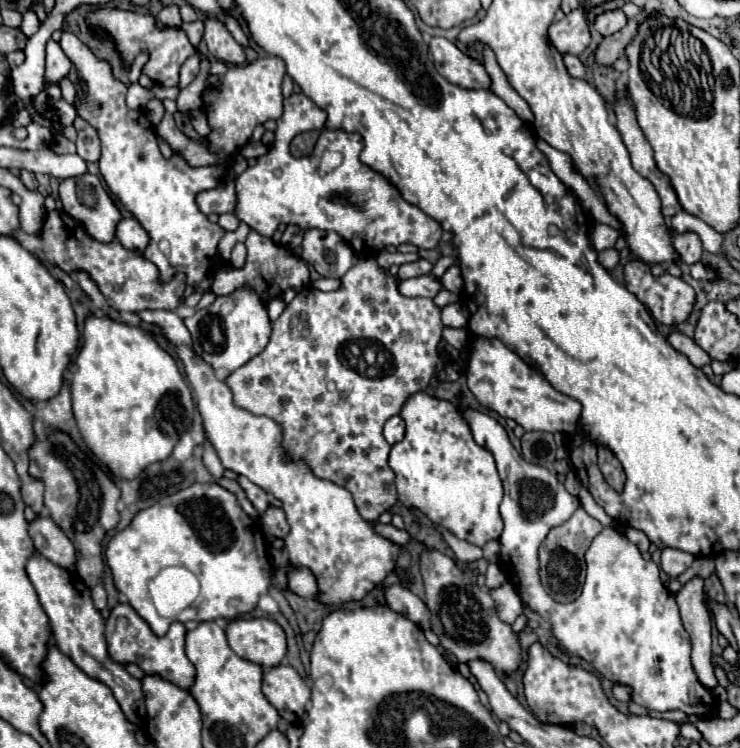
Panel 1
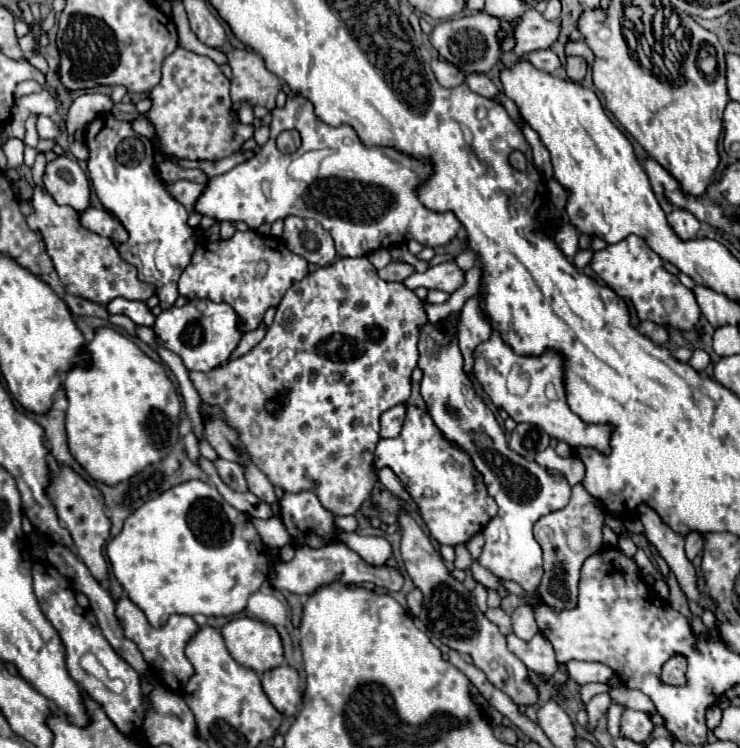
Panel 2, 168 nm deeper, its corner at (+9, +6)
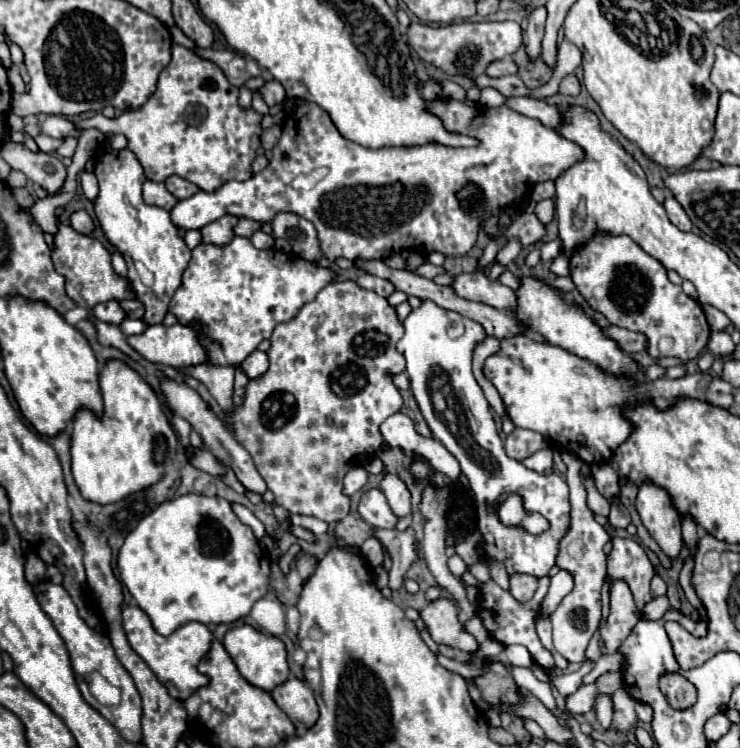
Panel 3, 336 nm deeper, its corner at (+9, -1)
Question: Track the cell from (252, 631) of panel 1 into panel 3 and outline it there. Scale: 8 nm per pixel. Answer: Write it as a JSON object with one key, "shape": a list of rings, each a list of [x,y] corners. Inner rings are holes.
{"shape":[[[239,625],[227,631],[223,645],[229,653],[229,657],[233,659],[233,663],[237,665],[239,673],[255,687],[271,691],[273,687],[277,687],[279,683],[283,683],[289,677],[289,667],[287,667],[287,653],[285,653],[285,645],[279,637],[267,635],[251,625]]]}

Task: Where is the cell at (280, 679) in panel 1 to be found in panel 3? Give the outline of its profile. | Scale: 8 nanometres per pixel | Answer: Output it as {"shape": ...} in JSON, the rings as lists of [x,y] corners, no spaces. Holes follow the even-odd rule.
{"shape":[[[289,677],[285,683],[277,685],[271,691],[271,697],[299,731],[313,727],[319,719],[319,709],[313,691],[297,677]]]}

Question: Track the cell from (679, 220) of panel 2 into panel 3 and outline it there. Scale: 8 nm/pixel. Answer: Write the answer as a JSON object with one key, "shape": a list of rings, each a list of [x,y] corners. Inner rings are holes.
{"shape":[[[667,193],[667,199],[665,199],[663,207],[665,207],[665,211],[667,211],[669,221],[671,221],[675,227],[679,227],[681,231],[691,231],[691,229],[693,229],[691,219],[687,217],[685,209],[683,209],[683,207],[681,207],[681,205],[675,201],[675,197],[673,197],[671,193]]]}

